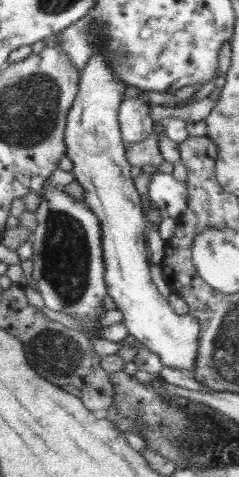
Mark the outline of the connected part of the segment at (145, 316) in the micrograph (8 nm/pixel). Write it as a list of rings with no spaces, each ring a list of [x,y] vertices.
[[[93,19],[91,25],[89,25],[89,42],[93,47],[93,56],[90,58],[90,61],[86,64],[86,67],[83,67],[83,70],[80,71],[79,76],[79,90],[74,98],[72,107],[67,115],[67,122],[65,128],[65,144],[67,147],[67,152],[65,153],[68,156],[68,159],[73,163],[73,170],[71,171],[75,177],[75,180],[85,189],[85,194],[83,200],[87,203],[87,206],[90,208],[90,211],[94,212],[94,215],[100,220],[101,232],[102,232],[102,249],[103,249],[103,258],[105,265],[105,282],[108,288],[107,294],[114,300],[115,306],[122,312],[123,322],[128,330],[128,334],[134,337],[134,340],[142,344],[143,347],[152,351],[155,355],[158,355],[158,359],[162,361],[164,367],[176,368],[180,371],[192,371],[196,367],[196,357],[198,357],[198,347],[199,347],[199,337],[200,337],[200,323],[195,317],[192,317],[189,312],[186,312],[184,315],[178,315],[172,307],[170,307],[169,301],[166,300],[156,289],[156,285],[152,282],[150,278],[150,259],[146,256],[147,241],[145,240],[145,232],[147,231],[147,221],[142,213],[142,201],[138,195],[138,190],[134,187],[133,184],[133,175],[131,173],[132,166],[128,163],[127,160],[127,146],[122,140],[122,131],[120,130],[120,124],[118,119],[118,112],[120,104],[122,101],[122,96],[124,95],[124,90],[127,88],[120,80],[113,75],[110,63],[113,62],[112,56],[111,59],[108,59],[107,51],[105,51],[105,21],[101,19]]]

